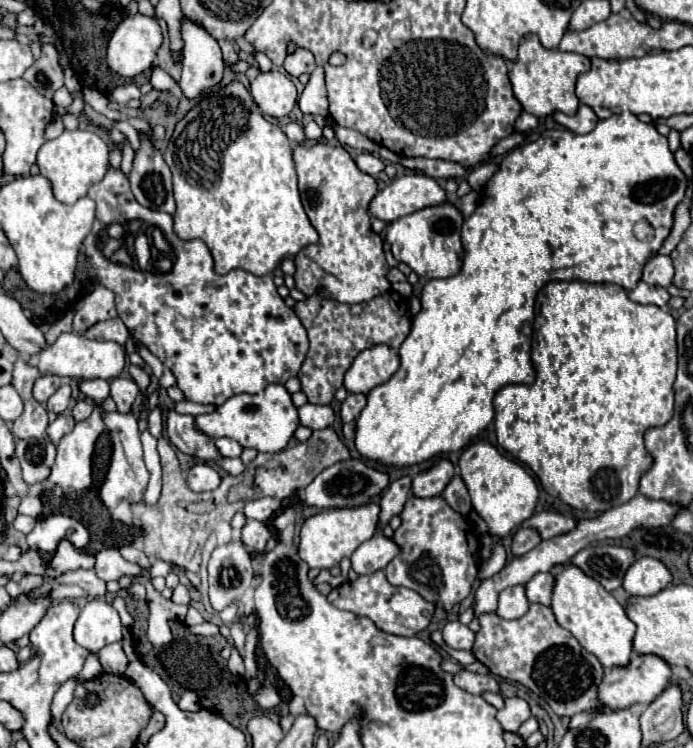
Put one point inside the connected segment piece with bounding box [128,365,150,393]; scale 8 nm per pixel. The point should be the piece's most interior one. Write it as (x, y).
(137, 373)

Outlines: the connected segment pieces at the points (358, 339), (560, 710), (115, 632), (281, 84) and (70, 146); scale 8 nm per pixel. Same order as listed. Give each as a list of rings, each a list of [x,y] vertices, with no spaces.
[[[388,291],[360,305],[344,305],[316,293],[302,301],[296,301],[294,311],[302,321],[304,329],[308,331],[308,339],[310,339],[310,349],[306,361],[302,363],[298,379],[302,383],[302,393],[314,405],[332,403],[334,393],[342,387],[344,373],[348,371],[348,367],[352,365],[354,357],[360,351],[382,343],[392,349],[398,349],[406,339],[406,335],[410,333],[410,325],[412,325],[408,299],[396,291]]]
[[[534,603],[524,617],[514,621],[506,621],[496,613],[480,615],[478,621],[480,631],[476,633],[472,653],[480,663],[488,665],[492,675],[522,683],[542,697],[558,717],[572,717],[598,705],[598,683],[604,669],[570,631],[556,623],[550,607]]]
[[[90,599],[74,625],[74,641],[90,653],[98,653],[110,643],[120,643],[122,623],[116,609],[104,599]]]
[[[276,69],[268,73],[260,73],[252,81],[250,93],[258,103],[258,107],[262,109],[262,113],[276,119],[286,117],[296,105],[296,97],[298,97],[294,83]]]
[[[66,129],[60,137],[46,141],[38,149],[36,165],[40,167],[40,173],[52,183],[54,197],[62,203],[72,205],[88,193],[90,185],[104,179],[108,171],[108,145],[100,137],[100,133],[92,129],[76,129],[76,131]]]

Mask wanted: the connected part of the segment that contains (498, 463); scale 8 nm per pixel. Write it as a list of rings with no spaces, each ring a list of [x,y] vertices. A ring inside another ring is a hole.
[[[478,441],[464,449],[460,455],[460,475],[470,491],[472,497],[472,507],[474,511],[486,521],[488,531],[494,539],[502,541],[506,539],[512,531],[516,531],[530,515],[534,515],[536,503],[538,503],[538,487],[536,481],[526,473],[526,469],[500,455],[490,443]]]

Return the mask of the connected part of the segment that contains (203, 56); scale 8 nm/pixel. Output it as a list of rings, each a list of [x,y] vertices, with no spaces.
[[[182,19],[184,61],[180,89],[188,99],[198,97],[202,91],[216,87],[222,81],[224,61],[220,45],[198,23]]]

